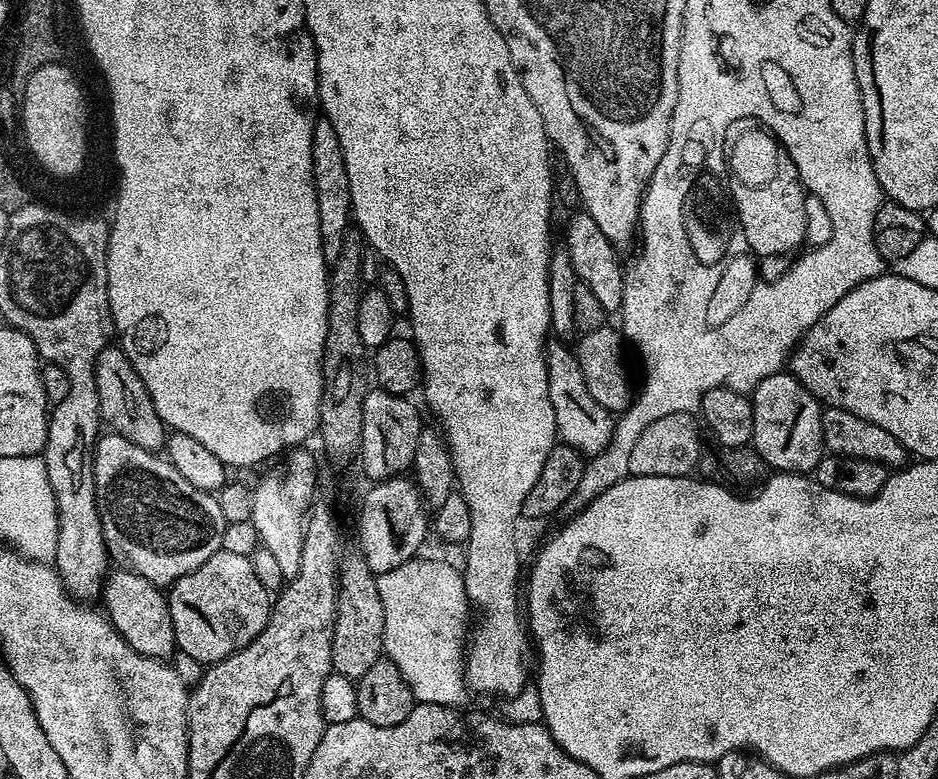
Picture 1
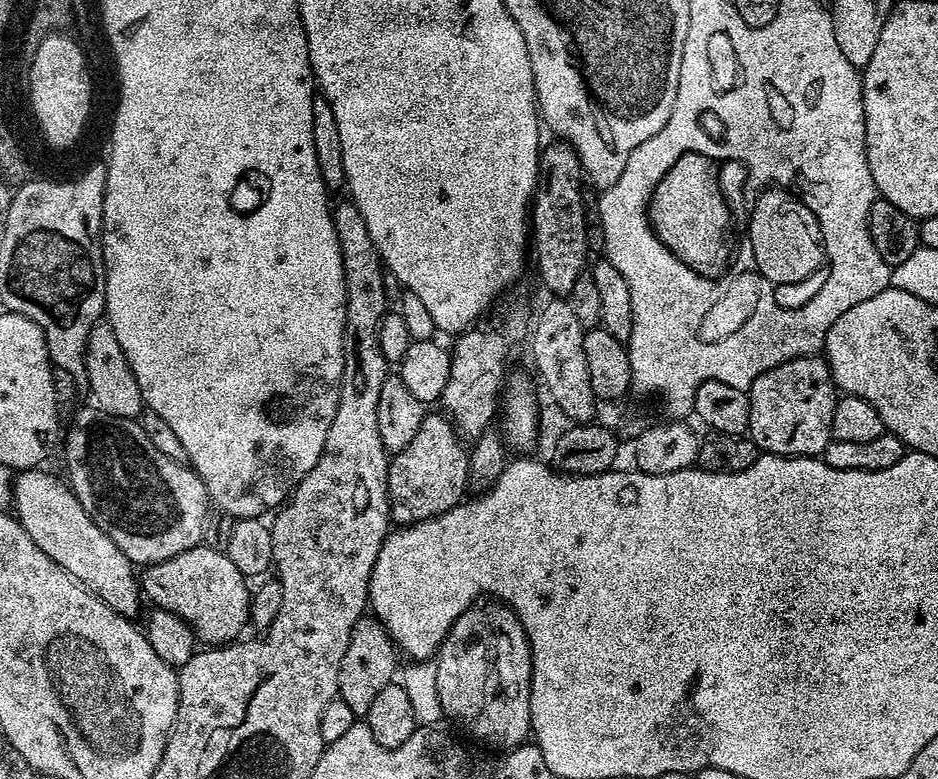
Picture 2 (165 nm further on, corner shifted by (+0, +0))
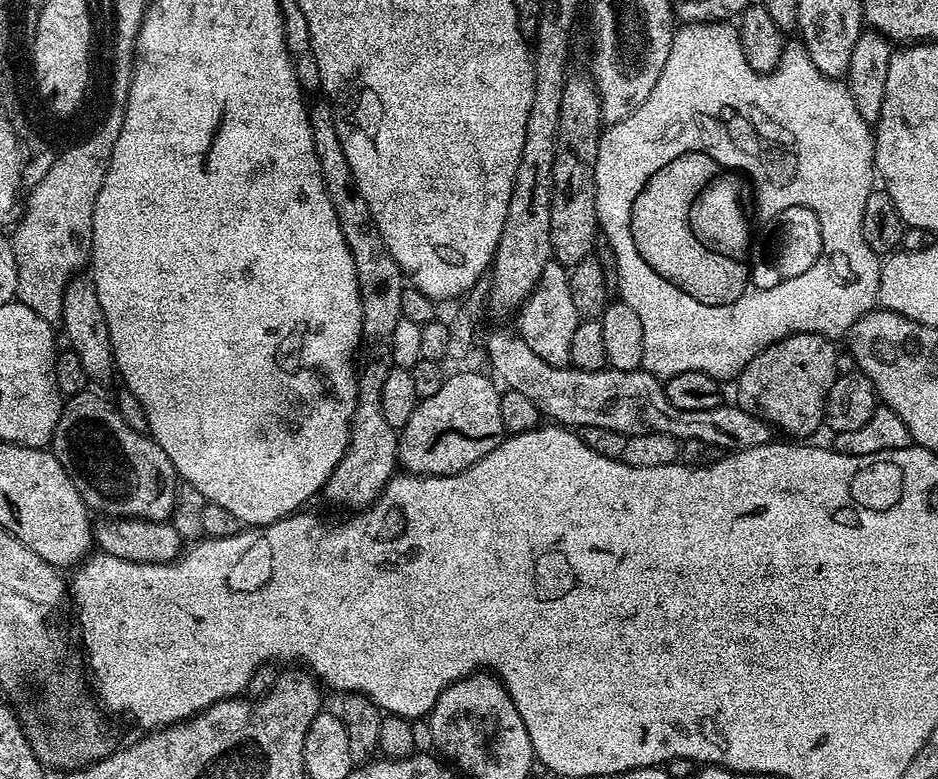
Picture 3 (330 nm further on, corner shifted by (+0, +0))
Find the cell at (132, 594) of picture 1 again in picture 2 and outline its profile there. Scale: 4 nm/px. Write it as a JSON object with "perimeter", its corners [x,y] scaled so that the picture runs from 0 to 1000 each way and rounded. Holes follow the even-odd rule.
{"perimeter":[[[31,601],[22,605],[14,615],[13,639],[17,666],[21,669],[28,685],[32,685],[36,701],[41,701],[41,706],[45,706],[45,711],[53,715],[59,724],[66,727],[66,732],[70,732],[88,755],[99,760],[104,769],[113,773],[113,778],[117,778],[126,788],[138,793],[144,792],[144,786],[149,780],[149,770],[151,772],[146,730],[141,720],[134,716],[131,706],[96,665],[96,660],[92,660],[92,655],[83,644],[83,639],[71,620],[65,612],[63,616],[62,612],[47,605],[43,601]]]}

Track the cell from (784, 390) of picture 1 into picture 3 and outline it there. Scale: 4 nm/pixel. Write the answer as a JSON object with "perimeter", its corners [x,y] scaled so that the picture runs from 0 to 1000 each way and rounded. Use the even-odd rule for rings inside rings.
{"perimeter":[[[848,426],[836,436],[830,436],[820,447],[813,447],[808,456],[789,478],[785,493],[784,517],[793,524],[802,534],[816,539],[824,551],[837,555],[837,561],[853,562],[870,555],[878,544],[881,511],[885,506],[885,496],[889,496],[893,481],[891,474],[891,447],[884,433],[872,426]]]}

